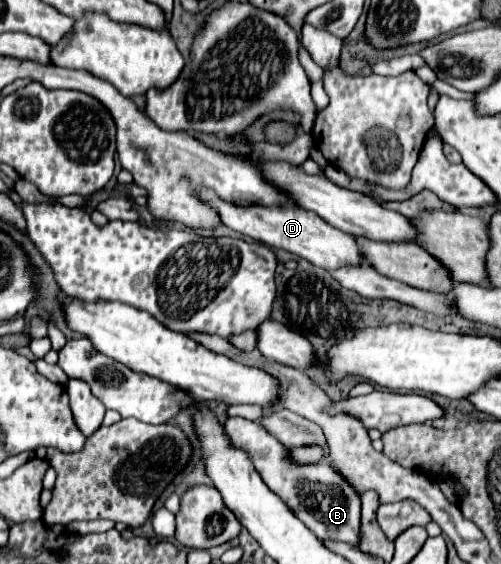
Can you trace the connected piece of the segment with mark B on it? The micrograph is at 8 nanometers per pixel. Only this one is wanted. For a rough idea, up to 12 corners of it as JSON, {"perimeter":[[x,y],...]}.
{"perimeter":[[260,422],[236,448],[320,540],[358,548],[362,502],[328,462],[298,464]]}

